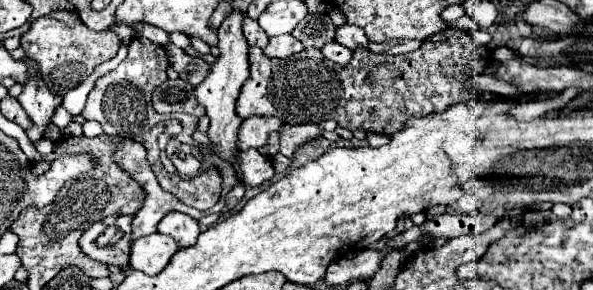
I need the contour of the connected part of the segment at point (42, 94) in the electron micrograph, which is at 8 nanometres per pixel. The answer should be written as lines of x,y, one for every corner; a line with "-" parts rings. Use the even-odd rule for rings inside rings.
25,58
25,62
27,62
27,72
31,72
31,76
27,78
27,84
23,84
23,92
19,94
17,100
37,126
45,126
51,120
53,110
61,104
61,96
53,94
43,84
39,76
39,66
31,58

